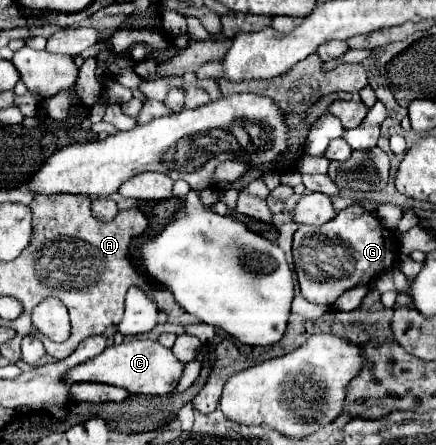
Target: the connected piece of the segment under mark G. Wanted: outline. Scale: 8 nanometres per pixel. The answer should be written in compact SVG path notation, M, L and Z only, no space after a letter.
M352 203L326 225L300 225L294 233L292 253L304 299L310 303L332 305L344 291L370 283L378 273L392 269L398 257L398 239L382 227L376 215L366 213L362 205Z

